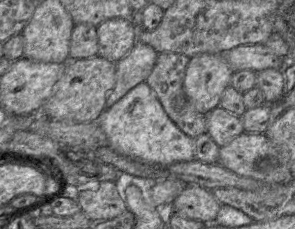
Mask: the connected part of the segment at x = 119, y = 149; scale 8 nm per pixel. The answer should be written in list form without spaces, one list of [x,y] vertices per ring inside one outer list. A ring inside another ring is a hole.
[[[144,81],[105,110],[96,122],[115,152],[151,164],[170,165],[194,159],[194,139],[180,130],[168,117],[155,92]]]

